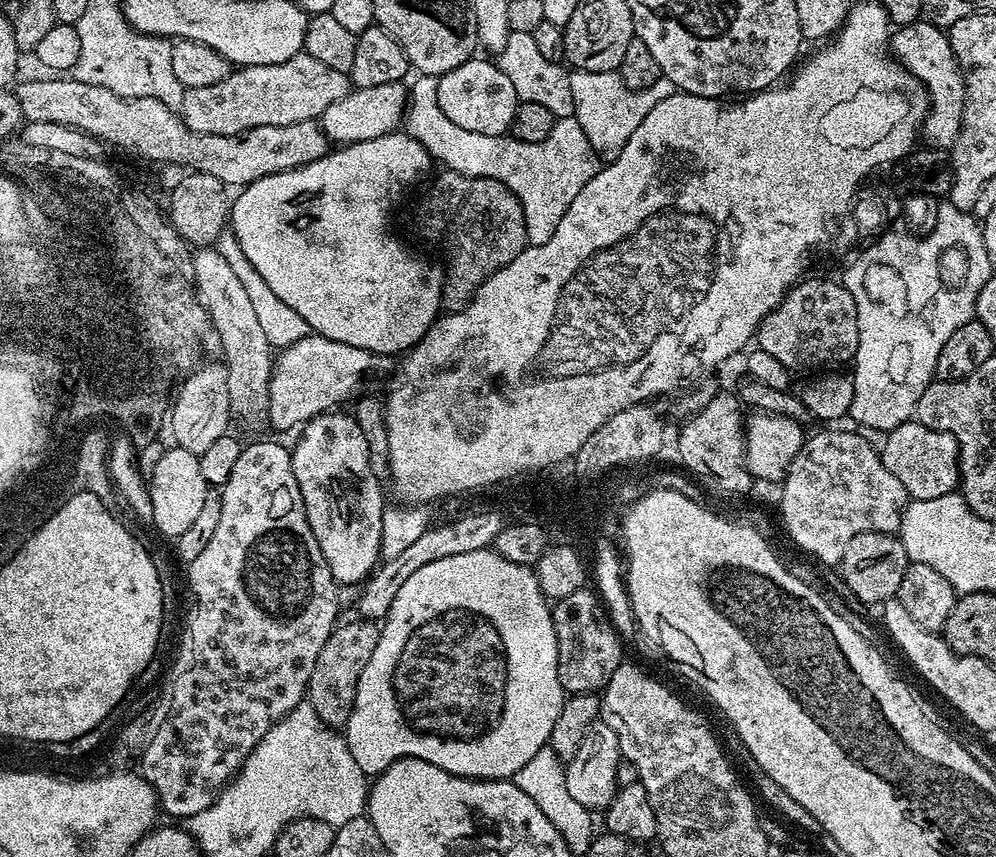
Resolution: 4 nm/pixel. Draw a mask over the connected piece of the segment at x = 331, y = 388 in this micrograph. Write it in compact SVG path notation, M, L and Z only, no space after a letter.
M306 335L275 357L268 382L266 417L280 432L287 428L299 429L320 413L339 409L343 400L351 401L372 368L376 372L387 373L388 364L385 357L373 355L358 346L346 346L325 336Z

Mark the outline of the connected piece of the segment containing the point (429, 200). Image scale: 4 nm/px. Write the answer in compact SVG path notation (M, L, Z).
M440 170L416 212L416 220L430 239L444 247L442 308L445 313L466 307L490 274L505 268L529 245L526 218L518 198L494 178Z

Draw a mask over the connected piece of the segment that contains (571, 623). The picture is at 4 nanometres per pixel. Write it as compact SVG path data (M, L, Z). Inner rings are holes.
M585 586L551 605L554 638L558 642L558 678L565 693L596 694L610 682L614 670L625 663L622 639L608 616L598 591Z

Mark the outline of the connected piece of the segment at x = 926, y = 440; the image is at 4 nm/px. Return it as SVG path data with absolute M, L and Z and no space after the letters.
M915 418L906 421L883 437L882 462L908 492L912 500L942 498L956 492L960 482L960 451L958 442L942 430L922 426Z

